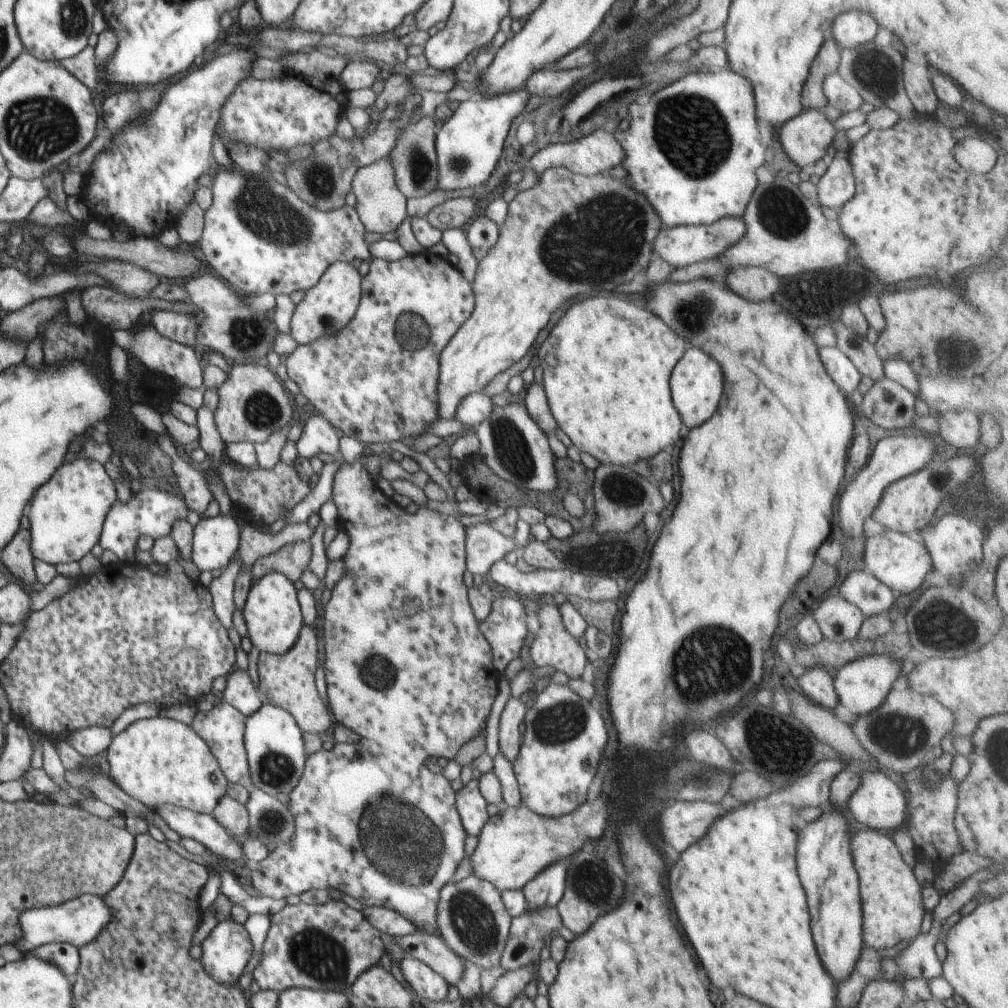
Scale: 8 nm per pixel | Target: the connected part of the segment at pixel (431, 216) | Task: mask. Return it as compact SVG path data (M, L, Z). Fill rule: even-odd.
M471 197L449 199L435 206L427 215L427 220L441 232L447 229L461 228L470 222L476 203Z

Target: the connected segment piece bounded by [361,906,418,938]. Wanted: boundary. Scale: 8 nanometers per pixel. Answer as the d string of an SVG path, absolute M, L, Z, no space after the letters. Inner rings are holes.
M366 906L361 912L364 912L368 922L376 930L380 930L384 934L390 934L395 938L414 934L418 931L416 924L412 920L404 918L402 914L398 914L396 910L390 908Z

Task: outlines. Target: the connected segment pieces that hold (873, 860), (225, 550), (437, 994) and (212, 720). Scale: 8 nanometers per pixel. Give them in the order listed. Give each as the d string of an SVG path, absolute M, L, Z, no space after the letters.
M877 829L858 830L852 834L851 853L859 876L864 946L878 951L915 939L926 914L921 891L924 884L918 882L914 871L902 859L891 833Z
M232 516L202 518L193 528L191 560L199 570L226 569L240 548L241 527Z
M407 954L399 964L404 983L420 1001L440 1002L447 998L449 985L446 980L426 964Z
M222 702L215 705L210 712L198 711L191 727L210 747L227 781L240 784L247 790L251 790L253 783L250 780L249 764L243 739L246 719L247 716L244 716L242 712L236 710L234 706Z

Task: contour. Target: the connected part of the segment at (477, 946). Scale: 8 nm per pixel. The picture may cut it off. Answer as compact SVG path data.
M474 874L460 882L448 883L440 890L436 926L441 939L463 960L472 962L481 970L499 966L512 920L500 892L490 882Z

